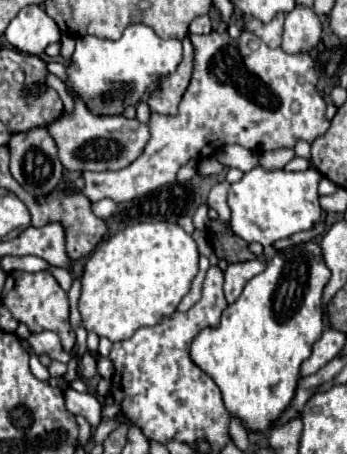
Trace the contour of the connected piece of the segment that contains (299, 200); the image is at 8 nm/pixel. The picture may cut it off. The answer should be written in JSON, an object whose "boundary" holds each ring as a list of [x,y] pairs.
{"boundary":[[[260,165],[254,167],[252,171],[244,173],[240,181],[232,183],[228,189],[232,231],[248,243],[258,241],[260,245],[268,247],[278,239],[286,239],[298,231],[312,229],[322,215],[322,207],[318,203],[320,179],[322,175],[316,169],[290,173],[284,169],[266,171]]]}

